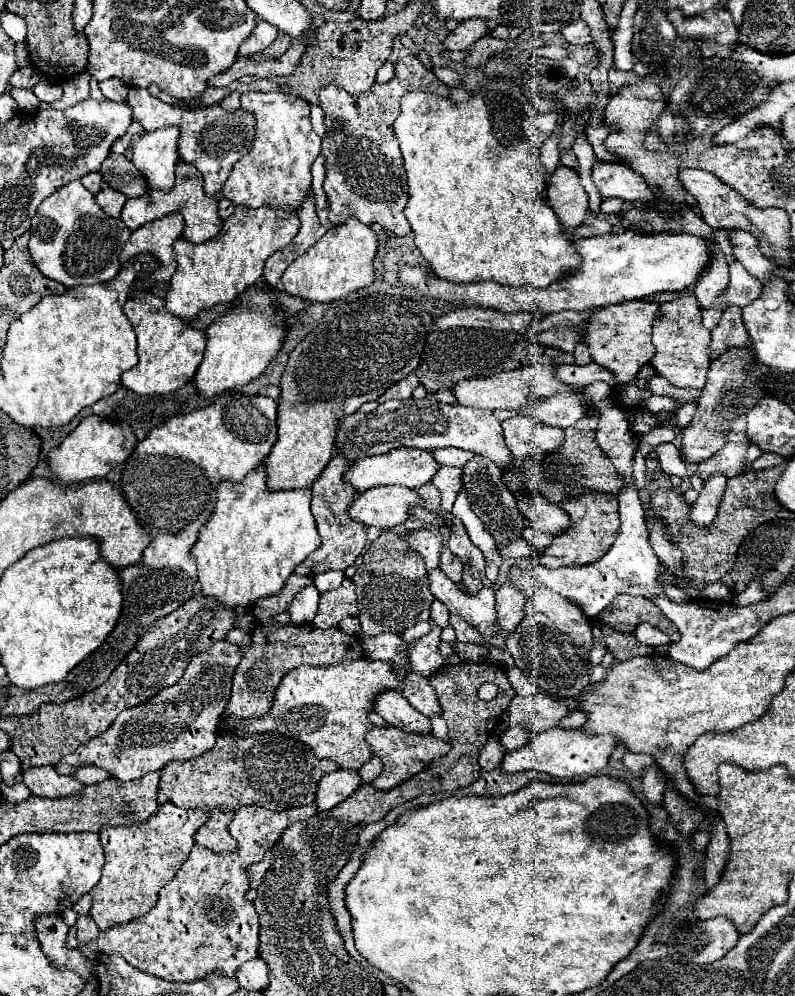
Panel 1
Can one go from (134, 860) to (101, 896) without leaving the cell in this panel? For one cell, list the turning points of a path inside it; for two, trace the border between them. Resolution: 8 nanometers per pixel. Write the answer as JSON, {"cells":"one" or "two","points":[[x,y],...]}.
{"cells":"one","points":[[125,870],[111,892]]}

